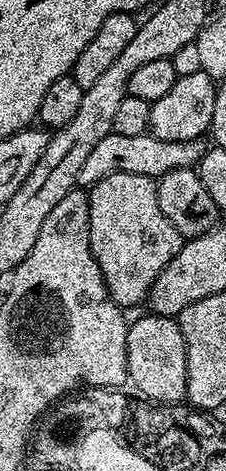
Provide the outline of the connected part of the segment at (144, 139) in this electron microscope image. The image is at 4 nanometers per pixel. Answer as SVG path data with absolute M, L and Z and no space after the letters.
M110 132L97 147L85 158L81 165L81 174L78 183L83 186L95 184L101 178L109 174L141 174L158 178L169 174L169 170L181 170L182 168L195 168L203 157L205 144L202 139L190 140L189 142L165 142L161 138L150 134L117 134Z

